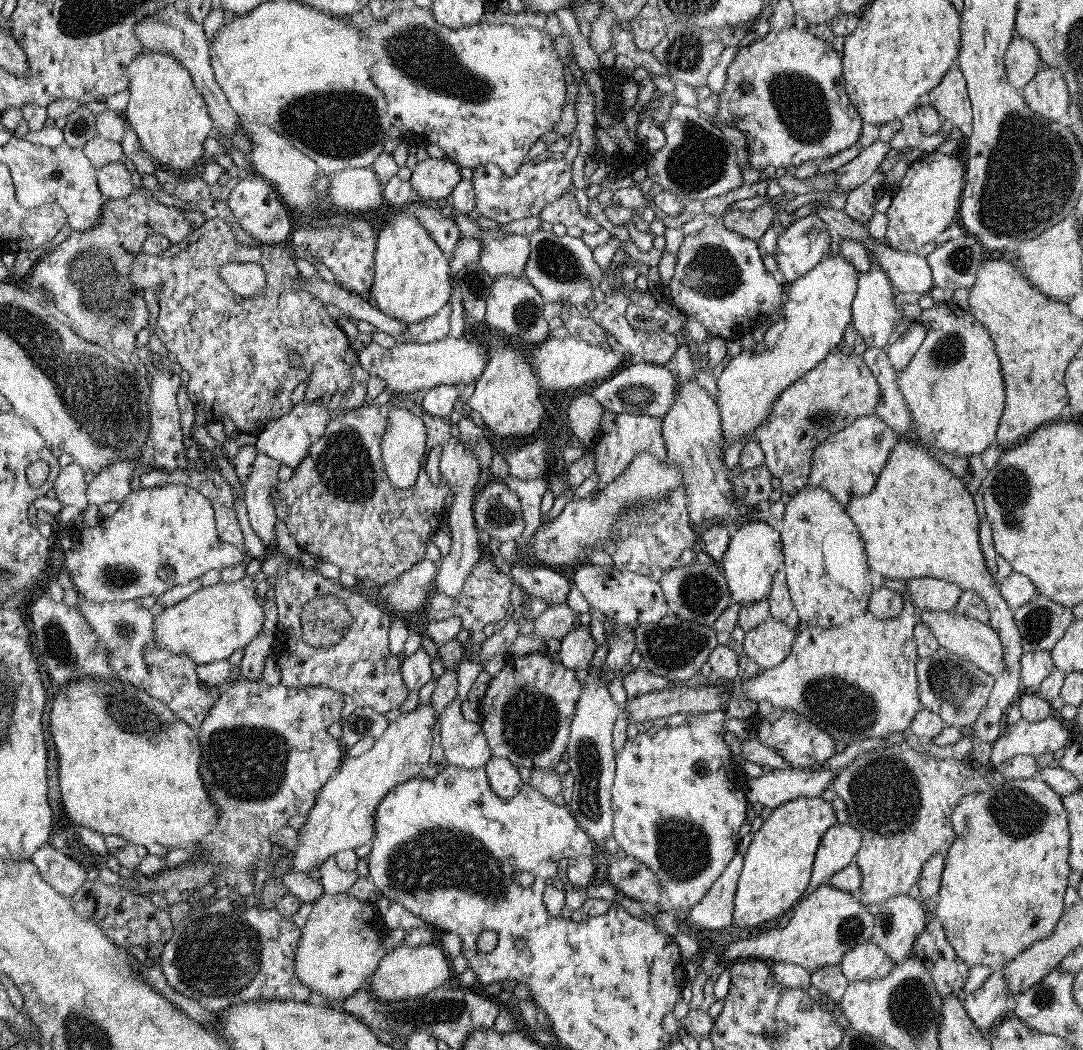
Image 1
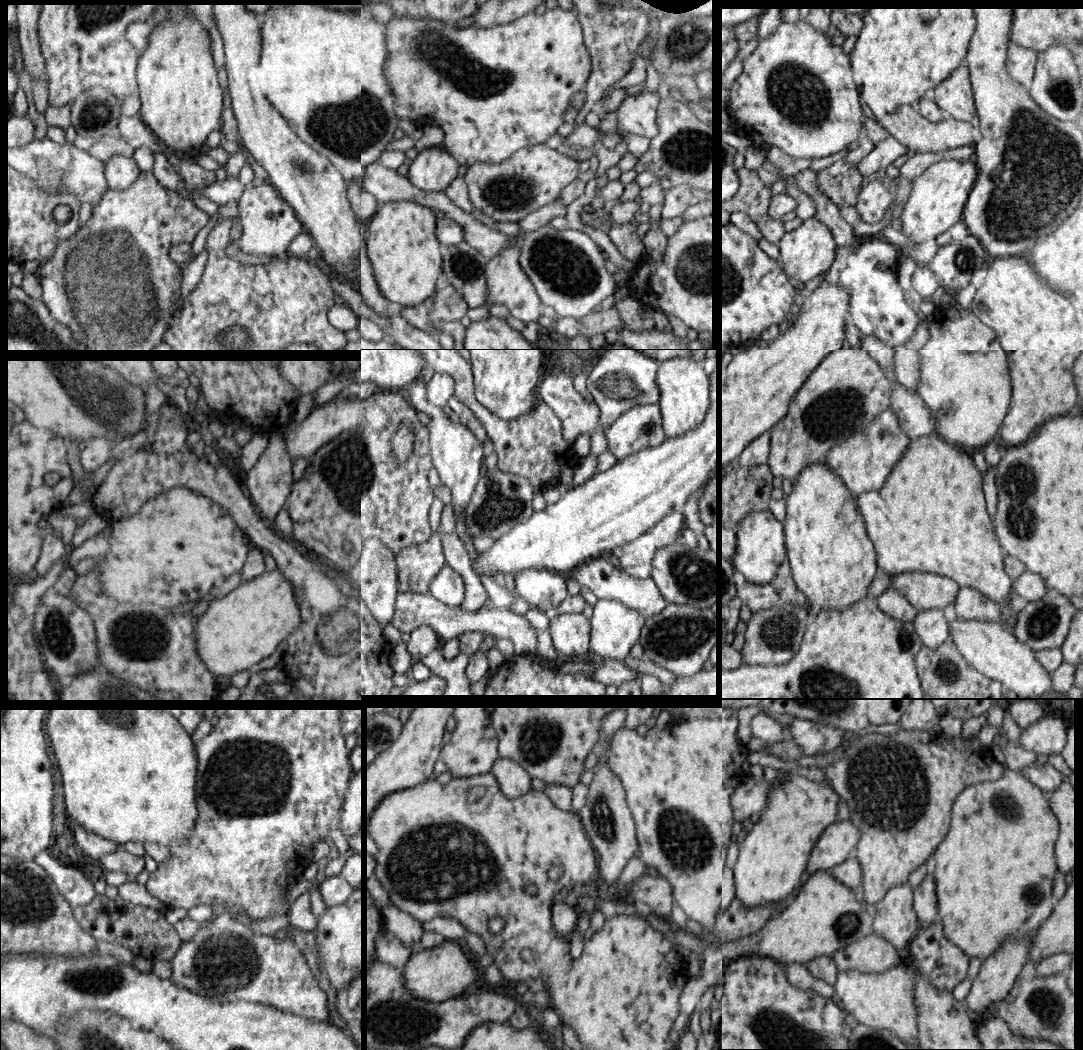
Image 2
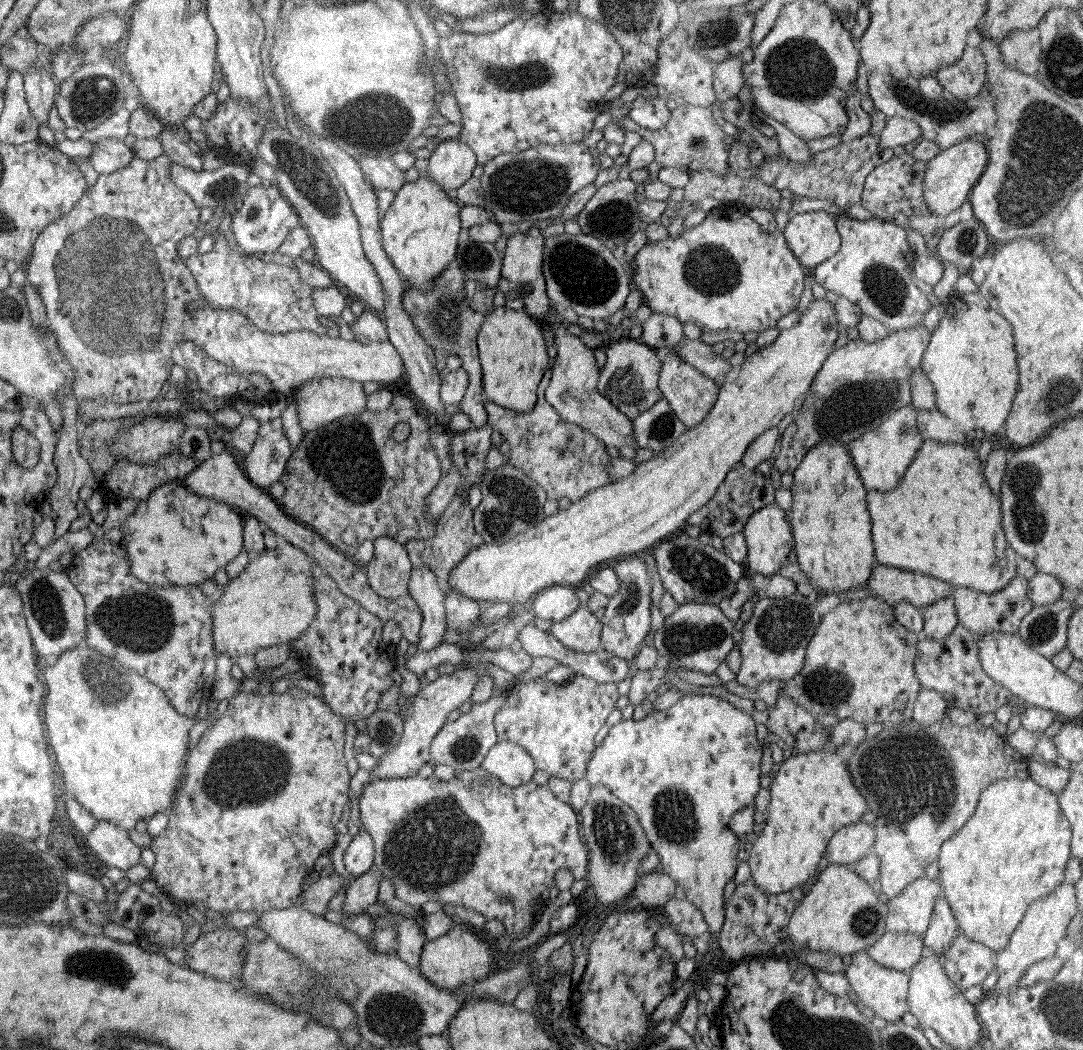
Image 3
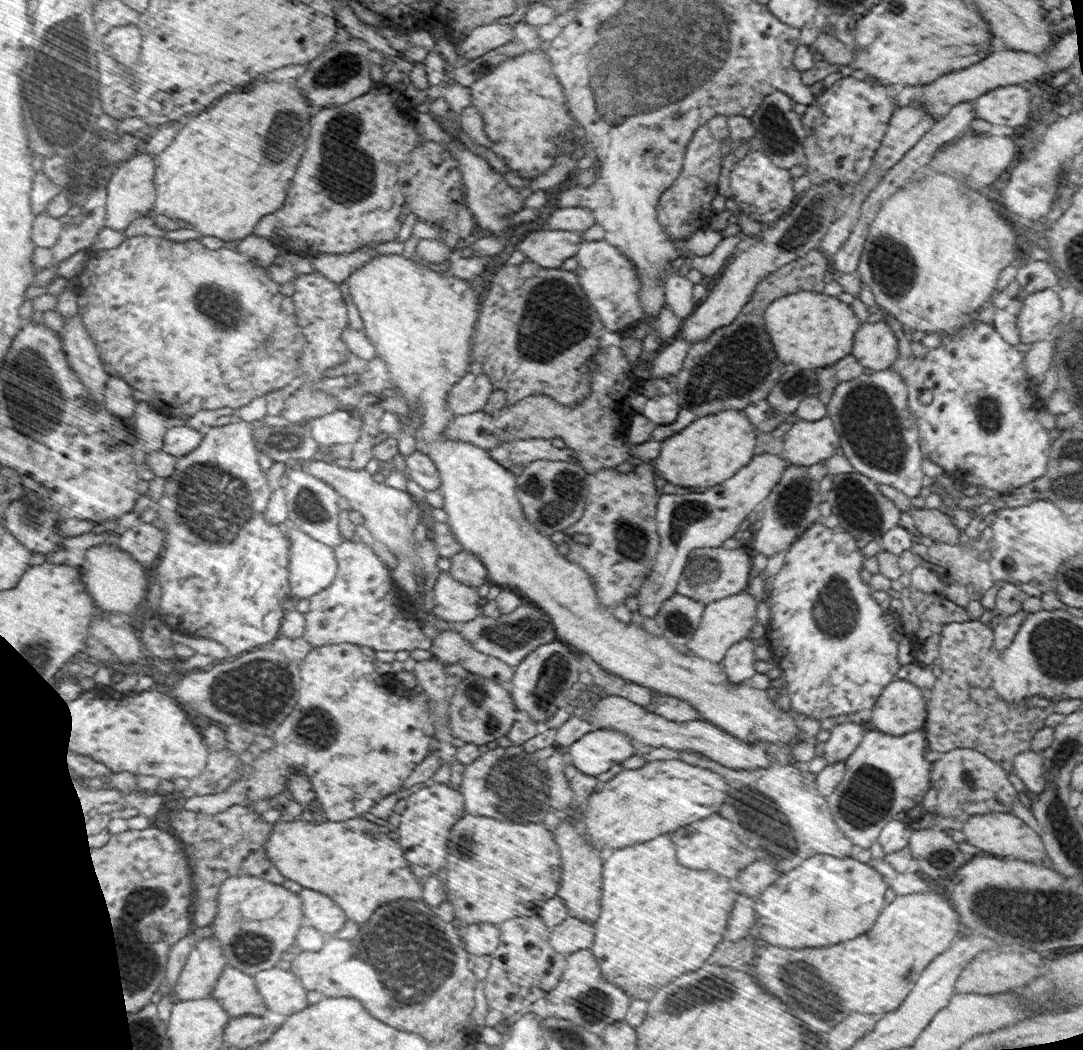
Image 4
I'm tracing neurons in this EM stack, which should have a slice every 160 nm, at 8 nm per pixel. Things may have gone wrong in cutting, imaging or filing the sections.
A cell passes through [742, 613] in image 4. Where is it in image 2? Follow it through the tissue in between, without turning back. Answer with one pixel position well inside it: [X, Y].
[684, 385]

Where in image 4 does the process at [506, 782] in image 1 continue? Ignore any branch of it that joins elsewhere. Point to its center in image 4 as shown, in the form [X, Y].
[312, 567]

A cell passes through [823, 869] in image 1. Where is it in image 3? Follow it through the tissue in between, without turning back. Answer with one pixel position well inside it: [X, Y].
[850, 845]

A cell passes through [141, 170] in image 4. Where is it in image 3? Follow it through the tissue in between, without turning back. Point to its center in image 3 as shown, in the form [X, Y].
[110, 842]

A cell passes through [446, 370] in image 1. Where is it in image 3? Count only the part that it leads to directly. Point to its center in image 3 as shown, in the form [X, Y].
[116, 293]

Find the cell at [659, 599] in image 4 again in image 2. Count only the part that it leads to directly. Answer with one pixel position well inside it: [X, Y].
[580, 417]

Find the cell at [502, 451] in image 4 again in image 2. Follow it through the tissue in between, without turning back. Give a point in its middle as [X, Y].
[418, 564]

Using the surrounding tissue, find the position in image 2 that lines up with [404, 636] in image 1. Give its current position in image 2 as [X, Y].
[398, 631]

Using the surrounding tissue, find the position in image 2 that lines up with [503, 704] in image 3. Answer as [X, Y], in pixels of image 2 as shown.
[509, 712]

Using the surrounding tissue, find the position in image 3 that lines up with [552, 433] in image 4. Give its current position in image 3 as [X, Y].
[456, 490]

